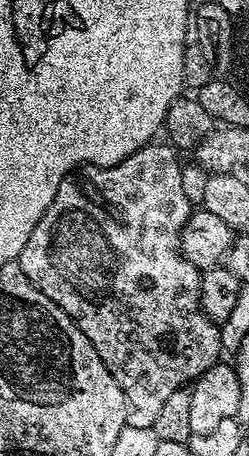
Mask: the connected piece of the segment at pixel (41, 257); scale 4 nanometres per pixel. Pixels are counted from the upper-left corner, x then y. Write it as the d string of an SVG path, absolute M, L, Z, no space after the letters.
M168 143L157 144L145 145L139 151L135 151L135 155L114 165L87 165L68 173L63 183L59 183L59 191L55 191L55 199L51 207L47 207L43 219L35 223L35 231L31 231L31 239L27 239L27 247L23 247L19 258L23 275L27 275L27 279L31 279L31 283L35 283L35 287L39 287L39 291L43 291L47 299L63 307L63 311L67 311L67 315L72 317L77 326L85 332L87 339L91 339L95 351L99 351L107 371L111 371L115 383L119 383L125 396L125 424L144 429L153 428L159 410L163 407L163 402L172 392L186 388L190 383L196 381L203 375L203 371L218 364L220 357L217 356L222 356L223 353L220 328L210 321L209 316L201 309L202 270L196 269L182 255L179 248L181 229L187 223L191 212L187 195L183 195L182 162L177 161L179 153L174 146Z

